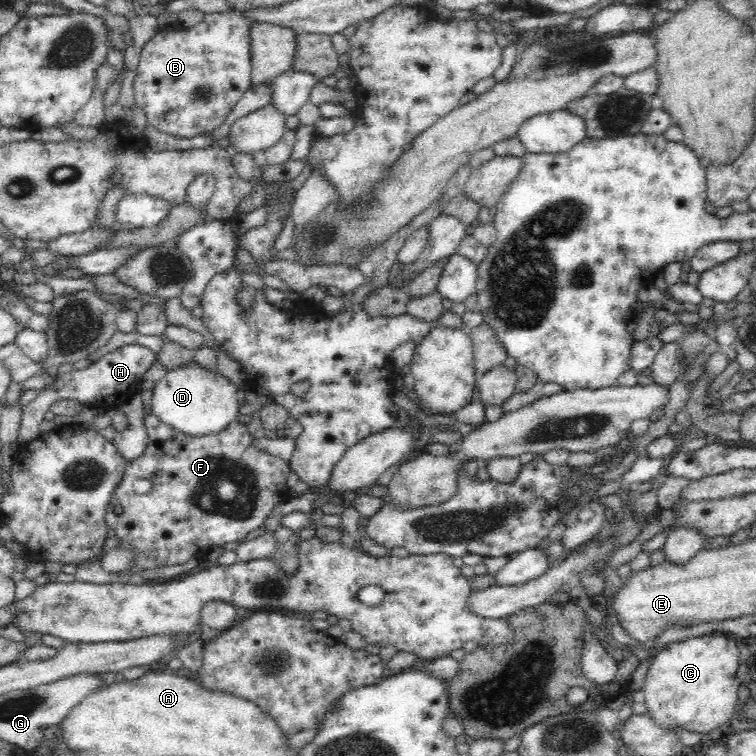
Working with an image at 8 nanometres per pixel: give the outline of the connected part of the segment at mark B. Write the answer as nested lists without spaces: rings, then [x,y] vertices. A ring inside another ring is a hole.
[[[229,8],[226,12],[205,14],[202,22],[190,29],[177,24],[167,32],[158,30],[144,45],[133,80],[136,105],[144,111],[147,124],[178,138],[209,134],[218,128],[234,109],[238,100],[243,98],[246,90],[252,87],[250,37],[248,37],[250,23],[246,17],[238,15],[236,9]],[[170,112],[176,112],[176,120],[172,122],[166,120],[166,114]]]

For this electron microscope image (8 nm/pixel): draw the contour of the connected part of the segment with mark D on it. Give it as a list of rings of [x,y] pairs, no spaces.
[[[197,363],[188,364],[188,366],[167,370],[164,378],[158,380],[152,388],[151,411],[176,432],[182,432],[187,436],[210,436],[210,434],[222,432],[232,421],[237,420],[238,408],[241,406],[239,396],[236,386],[223,378],[217,370],[204,370]]]

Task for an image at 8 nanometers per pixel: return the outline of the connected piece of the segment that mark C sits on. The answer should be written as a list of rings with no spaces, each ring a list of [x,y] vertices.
[[[709,633],[664,645],[651,659],[643,693],[648,715],[660,726],[710,732],[730,721],[738,703],[736,669],[740,664],[738,644],[733,636]]]

